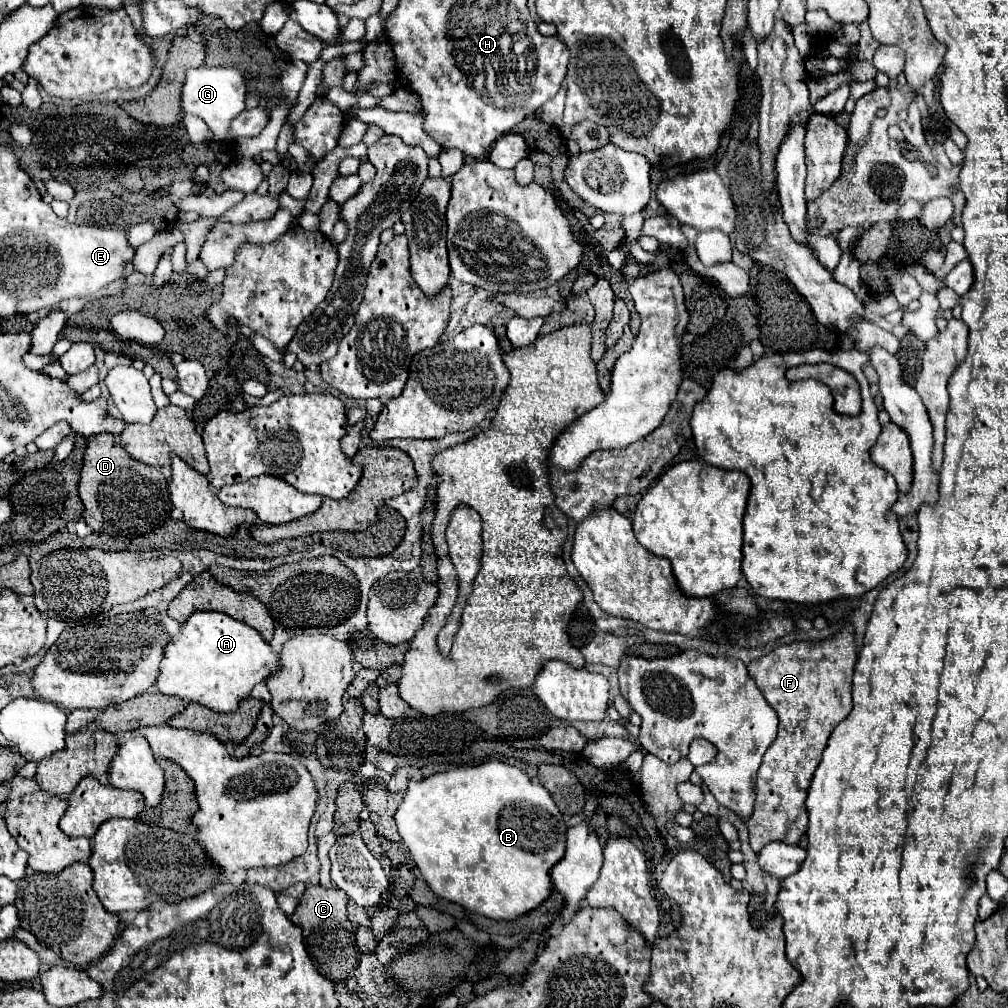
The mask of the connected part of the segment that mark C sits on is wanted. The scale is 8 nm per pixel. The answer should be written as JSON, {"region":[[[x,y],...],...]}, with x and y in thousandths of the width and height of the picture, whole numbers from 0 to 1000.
{"region":[[[308,879],[296,893],[294,905],[288,909],[288,913],[302,925],[302,938],[306,942],[310,956],[331,978],[343,976],[347,970],[351,970],[351,964],[355,964],[357,940],[353,937],[353,921],[343,909],[343,895],[345,895],[343,887],[339,887],[339,883],[335,881]]]}

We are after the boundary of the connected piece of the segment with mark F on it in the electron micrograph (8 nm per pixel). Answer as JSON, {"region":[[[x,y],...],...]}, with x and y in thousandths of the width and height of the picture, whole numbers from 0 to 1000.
{"region":[[[839,621],[833,629],[825,631],[817,637],[788,637],[780,639],[780,643],[770,643],[768,647],[748,655],[742,659],[742,669],[758,688],[760,696],[772,708],[772,730],[766,740],[760,744],[756,760],[752,764],[750,774],[750,796],[748,806],[742,813],[744,823],[744,839],[748,845],[754,845],[762,835],[772,833],[779,837],[789,838],[794,835],[796,827],[800,827],[800,780],[808,770],[808,760],[812,760],[812,752],[819,742],[819,736],[825,724],[843,708],[845,704],[845,669],[849,659],[849,645],[847,645],[847,629],[845,621]]]}

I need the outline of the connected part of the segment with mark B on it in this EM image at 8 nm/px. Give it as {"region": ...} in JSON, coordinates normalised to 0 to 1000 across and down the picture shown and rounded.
{"region":[[[482,754],[474,760],[458,760],[458,762],[450,762],[446,766],[437,766],[437,768],[431,768],[423,774],[417,774],[417,776],[407,776],[405,784],[403,784],[403,792],[401,796],[397,798],[395,806],[393,806],[393,817],[395,817],[395,827],[399,829],[399,833],[403,835],[419,871],[425,875],[425,879],[429,881],[431,887],[435,887],[437,891],[444,893],[444,895],[450,895],[450,897],[456,897],[458,901],[466,903],[466,905],[472,905],[476,909],[482,909],[482,911],[488,911],[488,913],[512,913],[524,905],[528,905],[530,901],[534,901],[548,885],[550,877],[546,875],[546,863],[552,855],[558,853],[560,845],[562,845],[562,815],[560,815],[560,810],[556,808],[552,796],[548,794],[546,786],[534,776],[534,774],[528,774],[520,764],[512,762],[512,760],[506,760],[502,756],[496,756],[496,754]]]}

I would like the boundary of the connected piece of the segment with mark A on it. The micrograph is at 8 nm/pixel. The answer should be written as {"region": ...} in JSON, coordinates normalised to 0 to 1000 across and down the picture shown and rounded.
{"region":[[[192,607],[187,613],[187,617],[181,619],[181,631],[171,633],[169,641],[165,641],[165,653],[161,655],[161,665],[155,683],[161,688],[171,688],[187,696],[196,696],[214,706],[234,706],[238,696],[248,690],[250,683],[276,665],[278,665],[276,649],[250,621],[240,619],[220,607]]]}

